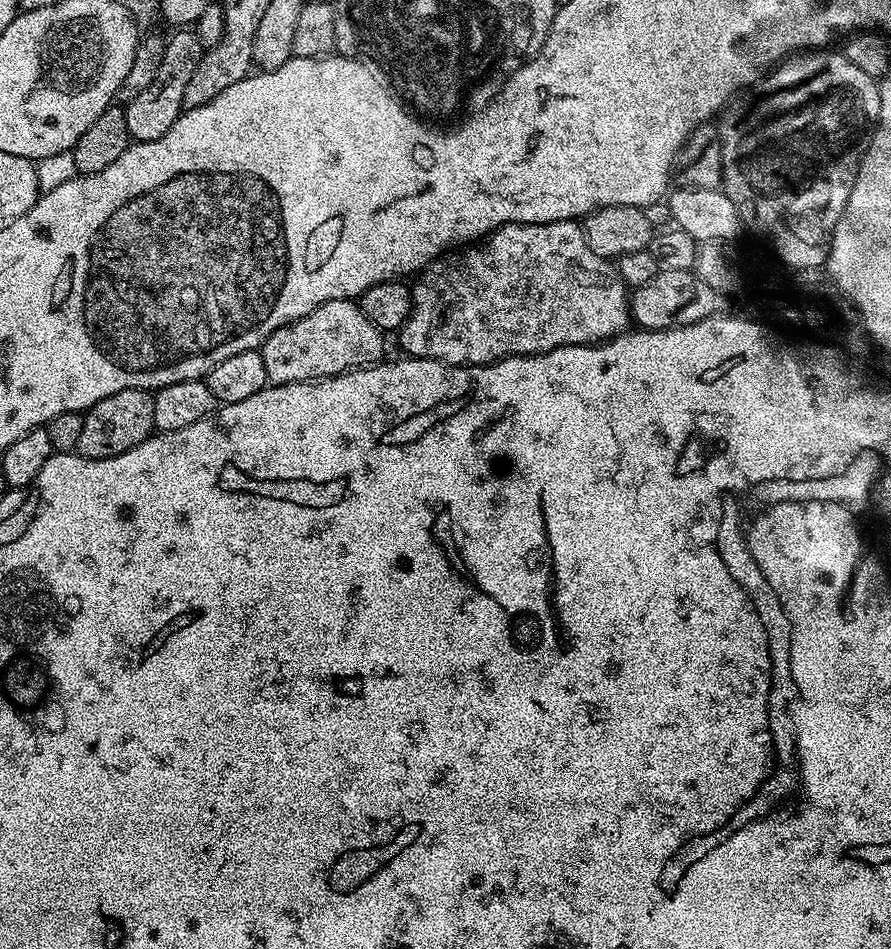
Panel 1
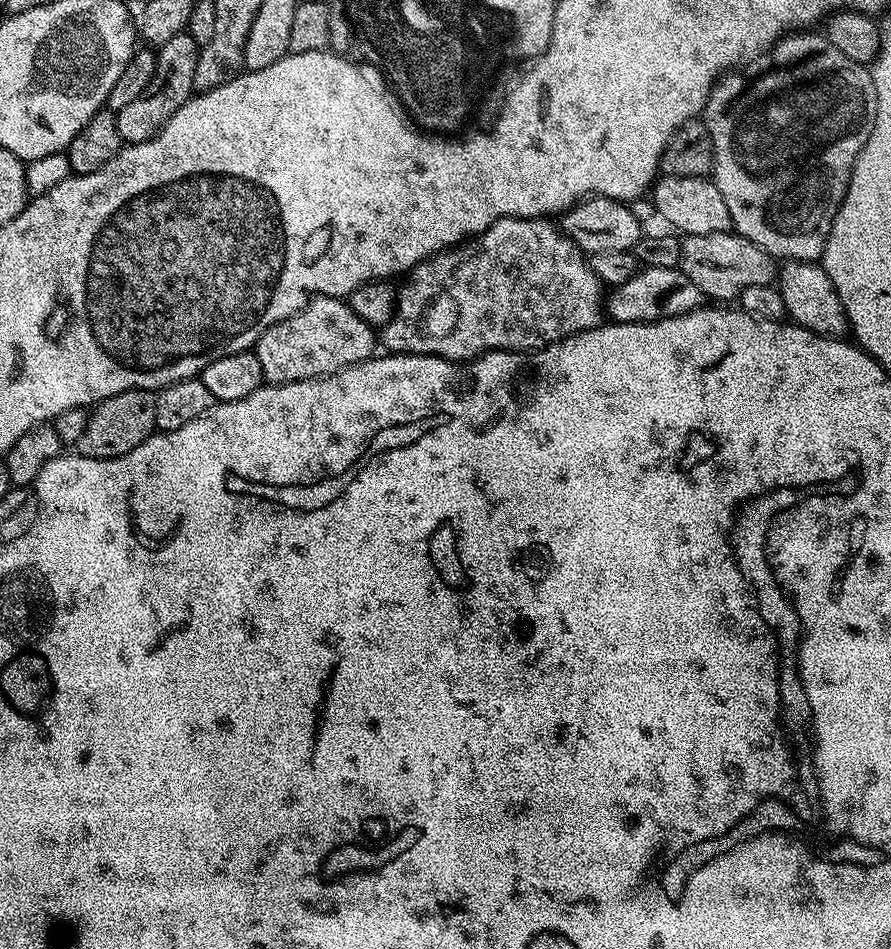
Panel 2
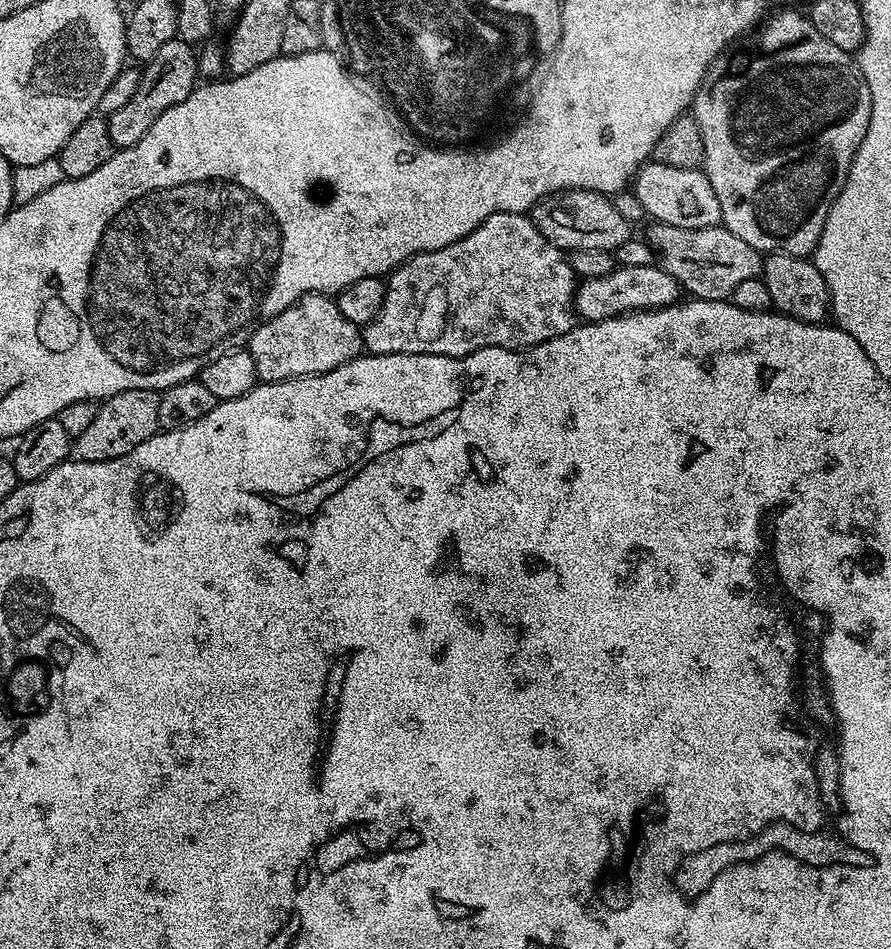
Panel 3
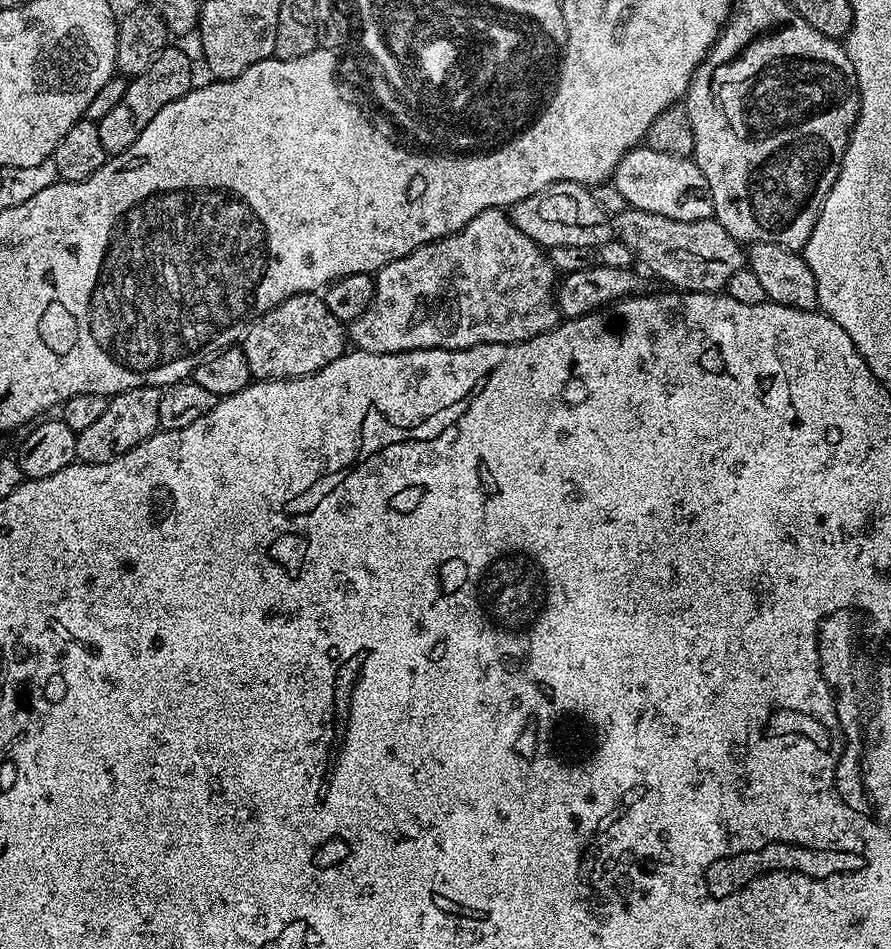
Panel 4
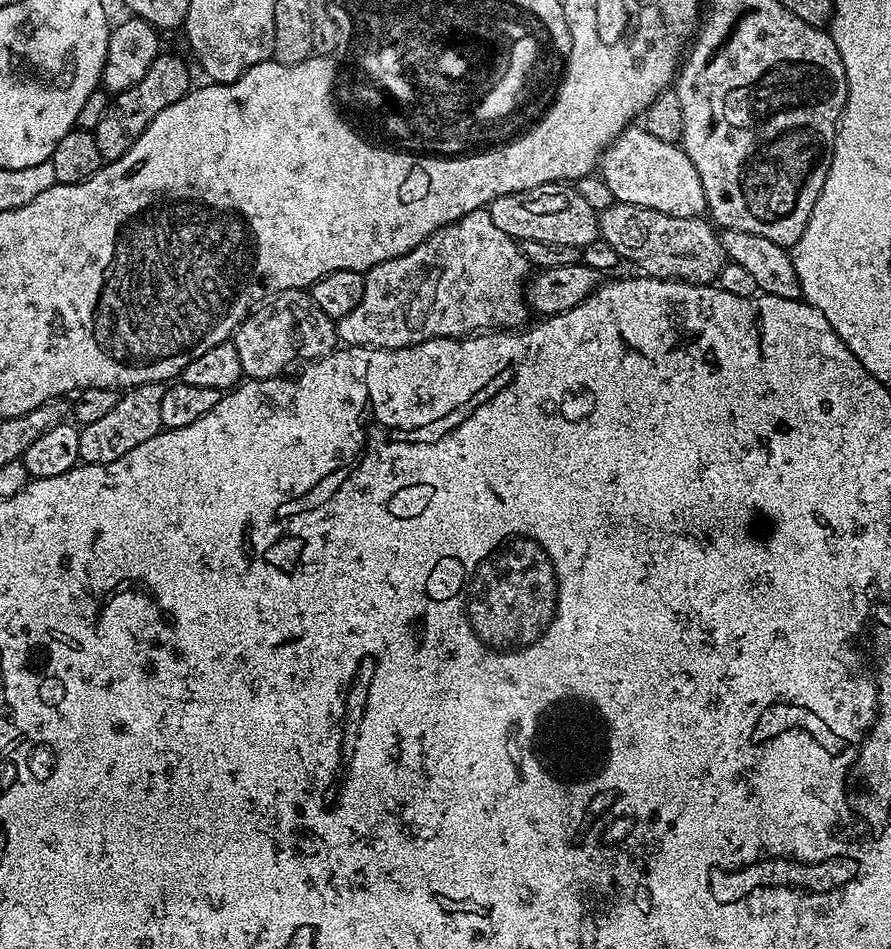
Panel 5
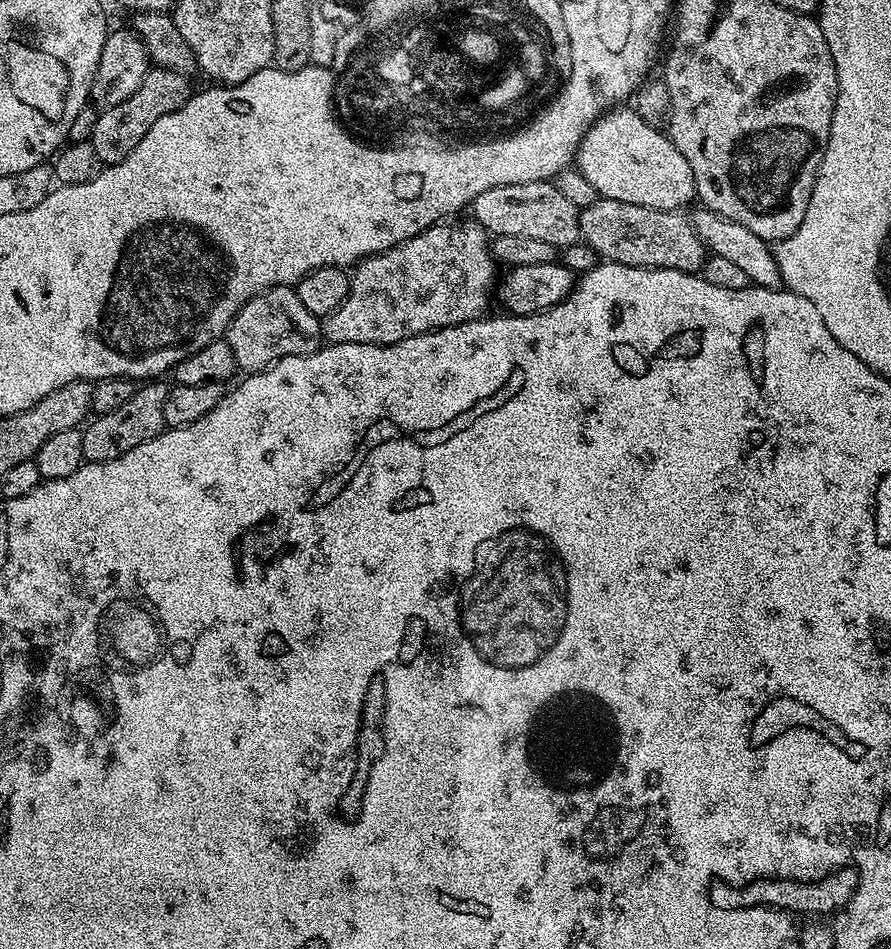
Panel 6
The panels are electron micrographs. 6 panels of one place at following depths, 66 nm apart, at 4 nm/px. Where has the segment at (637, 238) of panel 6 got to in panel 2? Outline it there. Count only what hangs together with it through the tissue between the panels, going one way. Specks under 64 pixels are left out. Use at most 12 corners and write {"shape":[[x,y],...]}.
{"shape":[[732,230],[684,236],[680,271],[712,302],[769,284],[766,250]]}

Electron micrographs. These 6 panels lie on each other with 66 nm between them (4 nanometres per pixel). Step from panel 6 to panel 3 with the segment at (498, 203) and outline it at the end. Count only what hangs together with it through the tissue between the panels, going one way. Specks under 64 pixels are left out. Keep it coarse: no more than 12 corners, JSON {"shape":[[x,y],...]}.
{"shape":[[570,188],[530,215],[569,253],[615,253],[633,225],[603,192]]}

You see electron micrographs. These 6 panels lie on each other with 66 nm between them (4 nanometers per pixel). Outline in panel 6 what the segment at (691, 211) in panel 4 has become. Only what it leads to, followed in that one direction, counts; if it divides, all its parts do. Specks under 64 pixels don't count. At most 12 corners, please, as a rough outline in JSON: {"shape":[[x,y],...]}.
{"shape":[[616,106],[575,167],[597,197],[680,212],[690,162],[657,125]]}

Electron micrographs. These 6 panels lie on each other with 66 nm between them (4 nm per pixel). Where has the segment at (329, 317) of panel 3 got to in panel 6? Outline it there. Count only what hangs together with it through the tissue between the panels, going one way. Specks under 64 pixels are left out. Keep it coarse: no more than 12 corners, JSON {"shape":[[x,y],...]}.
{"shape":[[295,287],[259,292],[226,339],[241,373],[322,344]]}

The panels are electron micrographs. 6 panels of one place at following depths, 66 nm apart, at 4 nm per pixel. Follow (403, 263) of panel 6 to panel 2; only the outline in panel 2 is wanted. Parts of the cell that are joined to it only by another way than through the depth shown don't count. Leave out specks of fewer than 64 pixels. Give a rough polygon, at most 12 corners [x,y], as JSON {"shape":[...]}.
{"shape":[[513,216],[407,273],[392,354],[467,362],[598,328],[606,288]]}

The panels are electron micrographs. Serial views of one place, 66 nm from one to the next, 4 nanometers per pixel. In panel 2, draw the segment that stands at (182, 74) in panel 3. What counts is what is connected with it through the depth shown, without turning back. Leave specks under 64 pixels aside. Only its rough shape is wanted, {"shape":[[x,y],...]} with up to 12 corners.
{"shape":[[187,31],[159,45],[142,94],[115,111],[141,144],[194,95],[201,45]]}

